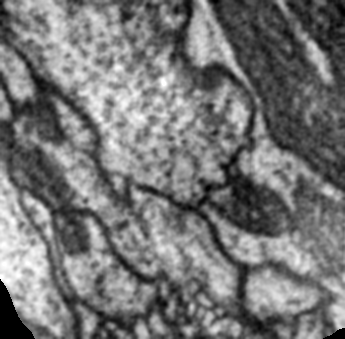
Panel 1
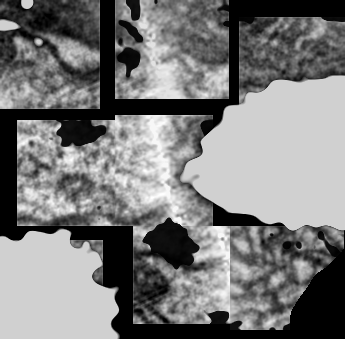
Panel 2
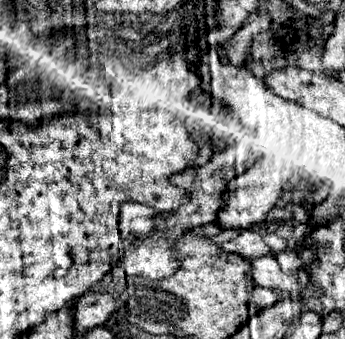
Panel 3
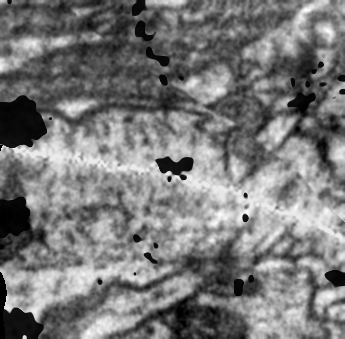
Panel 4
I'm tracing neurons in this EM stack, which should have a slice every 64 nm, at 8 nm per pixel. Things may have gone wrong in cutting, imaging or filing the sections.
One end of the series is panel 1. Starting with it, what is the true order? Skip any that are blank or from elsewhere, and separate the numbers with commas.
1, 2, 4, 3

